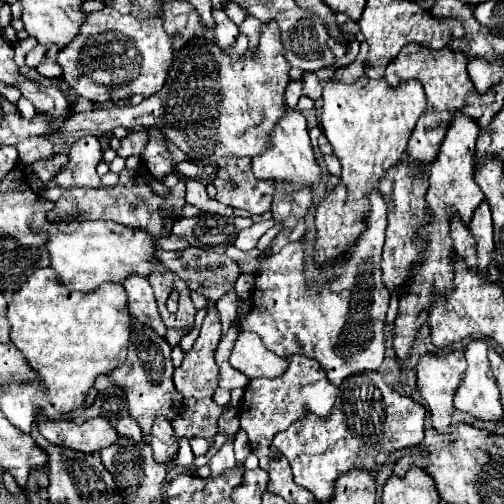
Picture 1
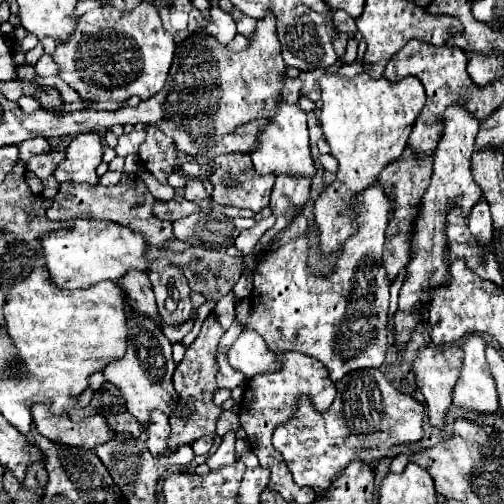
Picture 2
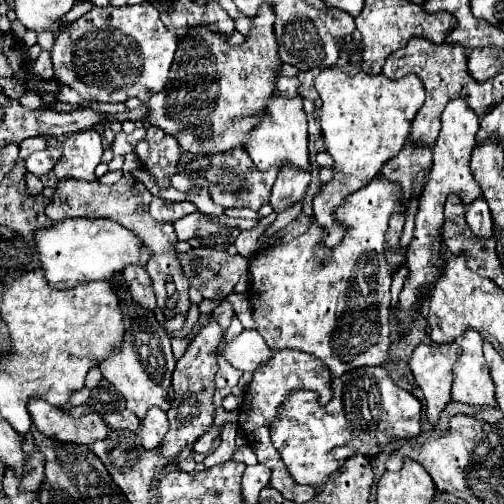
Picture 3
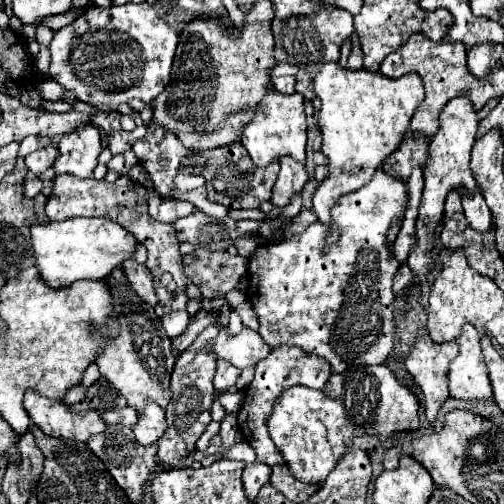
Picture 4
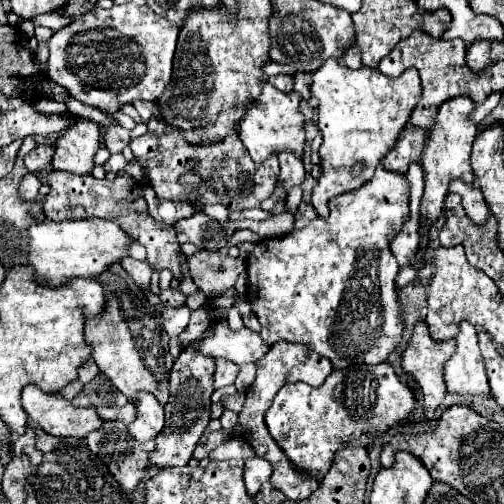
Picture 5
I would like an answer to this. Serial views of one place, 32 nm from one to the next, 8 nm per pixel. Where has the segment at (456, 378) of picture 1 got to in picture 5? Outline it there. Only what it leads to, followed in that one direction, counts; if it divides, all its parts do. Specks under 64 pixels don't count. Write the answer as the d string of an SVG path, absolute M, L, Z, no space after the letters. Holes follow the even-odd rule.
M424 322L416 324L414 328L414 334L412 334L412 340L408 344L408 348L404 350L402 354L402 368L414 376L414 380L420 384L422 388L422 394L424 394L424 412L426 412L426 418L432 420L434 418L434 412L436 408L442 404L444 396L448 394L446 390L446 384L444 384L444 360L448 360L456 350L456 340L448 340L448 342L436 342L436 340L430 340L430 334L428 334L428 328Z

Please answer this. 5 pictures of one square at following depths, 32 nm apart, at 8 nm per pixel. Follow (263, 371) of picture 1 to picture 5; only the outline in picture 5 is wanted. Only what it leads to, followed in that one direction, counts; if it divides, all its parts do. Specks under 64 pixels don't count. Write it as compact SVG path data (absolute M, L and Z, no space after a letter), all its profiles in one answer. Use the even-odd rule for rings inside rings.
M216 322L212 326L214 326L214 336L198 342L198 350L208 356L226 358L238 366L244 366L250 362L258 362L270 350L268 344L264 344L264 340L250 328L232 332L228 328L228 322Z

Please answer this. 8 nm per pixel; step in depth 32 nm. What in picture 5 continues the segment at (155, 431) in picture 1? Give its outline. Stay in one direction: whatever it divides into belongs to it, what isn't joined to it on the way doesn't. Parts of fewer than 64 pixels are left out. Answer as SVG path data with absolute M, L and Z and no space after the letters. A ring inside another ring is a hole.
M140 394L140 404L136 408L136 422L128 426L130 434L138 442L154 440L164 428L164 408L150 394Z

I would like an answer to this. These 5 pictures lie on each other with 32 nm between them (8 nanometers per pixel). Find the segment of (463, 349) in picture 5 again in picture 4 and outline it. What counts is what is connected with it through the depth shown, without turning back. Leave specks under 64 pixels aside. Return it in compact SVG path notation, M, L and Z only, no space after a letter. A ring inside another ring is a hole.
M466 324L462 336L458 338L460 354L450 364L450 396L460 400L492 402L492 384L488 378L488 368L480 350L480 334L474 326Z

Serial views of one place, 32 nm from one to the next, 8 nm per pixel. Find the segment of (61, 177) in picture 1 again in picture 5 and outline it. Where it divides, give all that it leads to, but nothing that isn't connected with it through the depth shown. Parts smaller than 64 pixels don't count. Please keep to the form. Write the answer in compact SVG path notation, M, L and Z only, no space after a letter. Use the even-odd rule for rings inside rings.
M78 118L56 140L56 154L52 168L72 172L78 176L90 176L94 168L94 156L100 148L100 128L88 118Z

